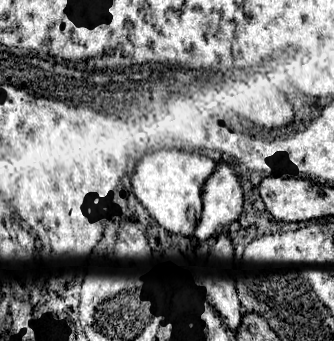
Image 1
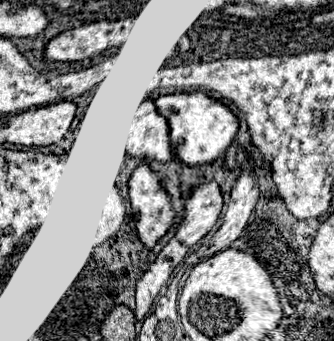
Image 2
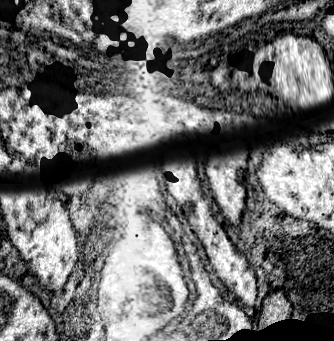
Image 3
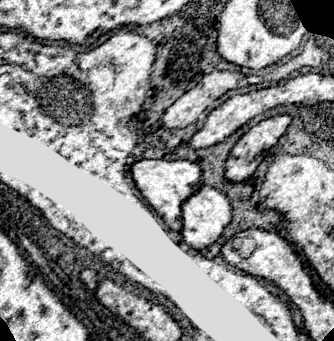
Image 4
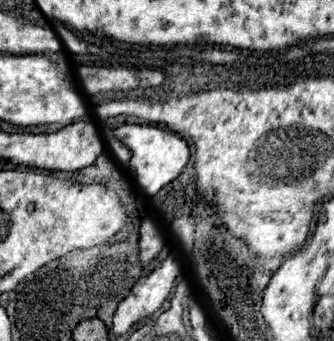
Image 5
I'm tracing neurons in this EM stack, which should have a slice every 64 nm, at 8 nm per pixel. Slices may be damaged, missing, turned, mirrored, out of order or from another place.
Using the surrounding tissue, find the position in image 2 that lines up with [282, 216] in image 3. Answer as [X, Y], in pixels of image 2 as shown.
[110, 244]

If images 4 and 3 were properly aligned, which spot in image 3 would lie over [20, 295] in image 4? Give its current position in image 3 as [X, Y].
[182, 20]

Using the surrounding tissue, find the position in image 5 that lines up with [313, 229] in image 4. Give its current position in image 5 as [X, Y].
[48, 196]

